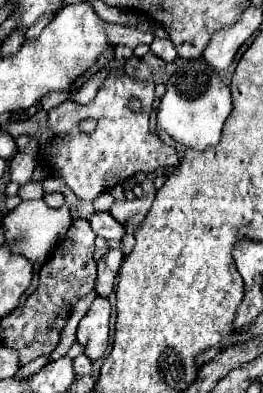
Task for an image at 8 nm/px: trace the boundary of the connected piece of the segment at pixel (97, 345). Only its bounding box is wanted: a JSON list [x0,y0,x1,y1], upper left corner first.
[78,296,110,360]

